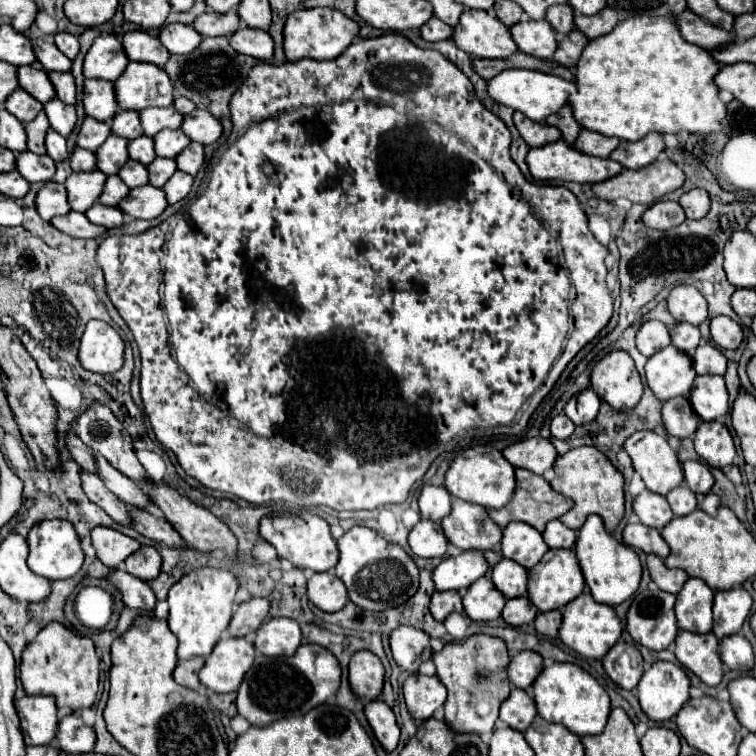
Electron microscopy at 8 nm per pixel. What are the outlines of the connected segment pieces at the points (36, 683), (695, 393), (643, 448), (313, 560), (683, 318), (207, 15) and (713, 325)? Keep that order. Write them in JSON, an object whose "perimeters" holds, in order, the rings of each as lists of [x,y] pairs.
{"perimeters":[[[[60,622],[46,624],[22,652],[20,680],[26,694],[52,694],[56,696],[58,708],[68,706],[74,712],[80,708],[90,708],[96,700],[98,676],[100,658],[96,656],[94,642],[88,636],[78,636],[74,630]]],[[[696,376],[690,402],[702,420],[716,420],[720,416],[726,416],[728,392],[724,386],[724,376]]],[[[652,430],[636,432],[624,442],[624,450],[632,458],[634,470],[642,476],[648,490],[666,496],[674,486],[684,482],[682,464],[666,436]]],[[[316,514],[266,516],[260,522],[260,536],[276,548],[278,558],[290,560],[296,568],[310,568],[314,572],[328,572],[338,564],[340,552],[338,552],[336,540],[330,534],[330,526],[322,516],[316,516]]],[[[680,284],[672,288],[668,296],[668,310],[678,322],[690,322],[696,326],[708,318],[708,304],[692,284]]],[[[230,10],[228,14],[218,14],[218,12],[204,12],[200,14],[194,24],[198,34],[202,36],[228,36],[238,30],[240,18],[236,10]]],[[[716,316],[710,320],[710,336],[720,348],[738,348],[742,342],[742,328],[728,316]]]]}

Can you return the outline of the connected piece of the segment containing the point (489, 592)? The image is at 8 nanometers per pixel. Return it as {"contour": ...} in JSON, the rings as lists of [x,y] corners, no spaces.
{"contour":[[[488,578],[476,580],[464,596],[464,612],[476,622],[488,622],[502,614],[506,598]]]}

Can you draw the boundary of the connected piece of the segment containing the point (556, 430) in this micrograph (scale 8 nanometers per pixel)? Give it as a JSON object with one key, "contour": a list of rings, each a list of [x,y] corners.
{"contour":[[[558,414],[558,416],[552,420],[552,426],[550,426],[552,436],[554,436],[554,438],[560,438],[560,440],[566,440],[566,438],[574,432],[574,428],[576,428],[574,422],[568,420],[566,414]]]}

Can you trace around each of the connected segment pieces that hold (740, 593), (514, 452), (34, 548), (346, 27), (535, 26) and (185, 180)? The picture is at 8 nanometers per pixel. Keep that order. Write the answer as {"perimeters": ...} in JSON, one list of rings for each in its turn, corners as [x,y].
{"perimeters":[[[[744,588],[716,592],[714,596],[714,634],[718,638],[738,634],[750,616],[752,596]]],[[[530,438],[516,442],[504,448],[502,454],[514,468],[526,468],[534,474],[544,474],[548,468],[554,466],[558,458],[556,448],[546,438]]],[[[44,520],[30,530],[26,540],[30,546],[28,566],[34,574],[44,576],[48,580],[64,580],[64,578],[78,574],[78,570],[82,568],[84,552],[80,546],[80,536],[70,522],[66,522],[66,520]]],[[[310,8],[310,10],[296,10],[286,18],[284,24],[284,54],[286,60],[332,60],[338,58],[358,36],[358,24],[346,18],[342,12],[334,8]]],[[[528,20],[510,26],[510,34],[520,52],[536,58],[552,58],[558,48],[558,36],[546,20]]],[[[176,170],[174,176],[164,184],[162,190],[164,190],[164,194],[166,194],[168,204],[174,204],[174,202],[182,200],[182,198],[190,192],[190,188],[192,188],[192,176],[186,174],[186,172]]]]}

